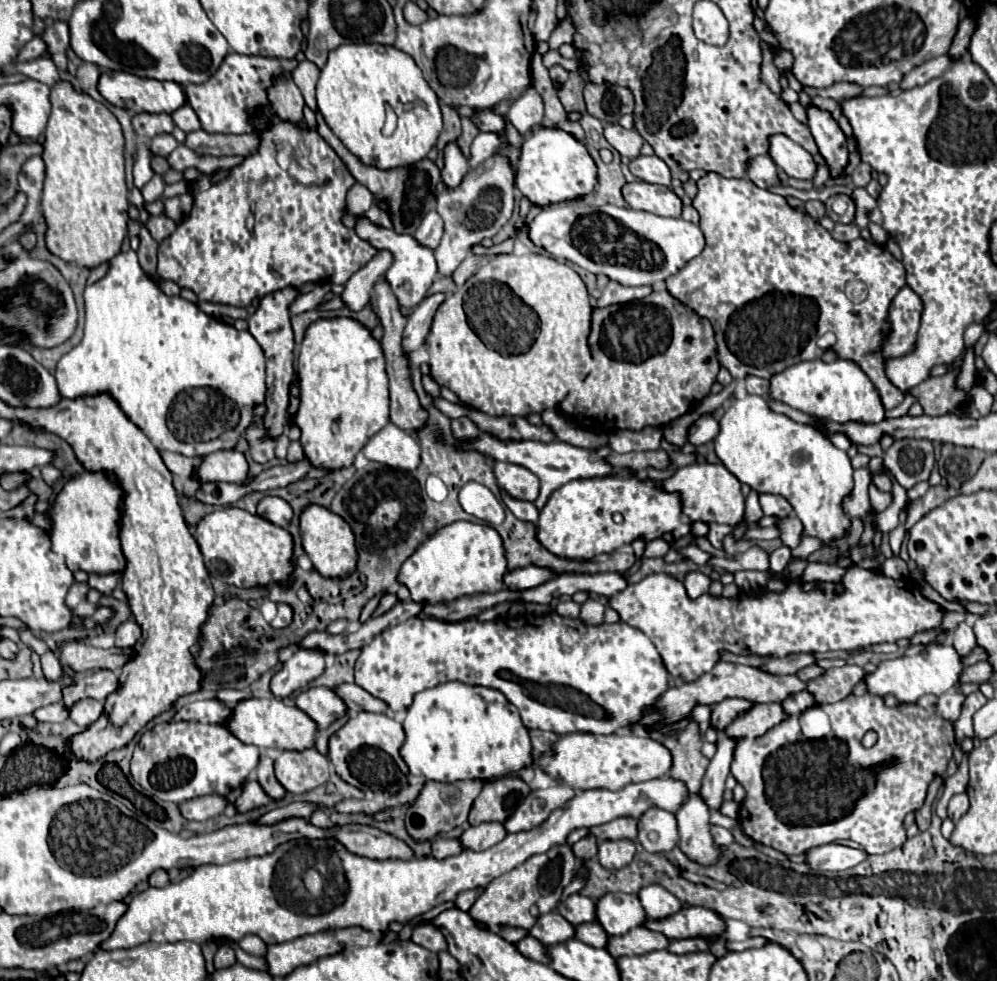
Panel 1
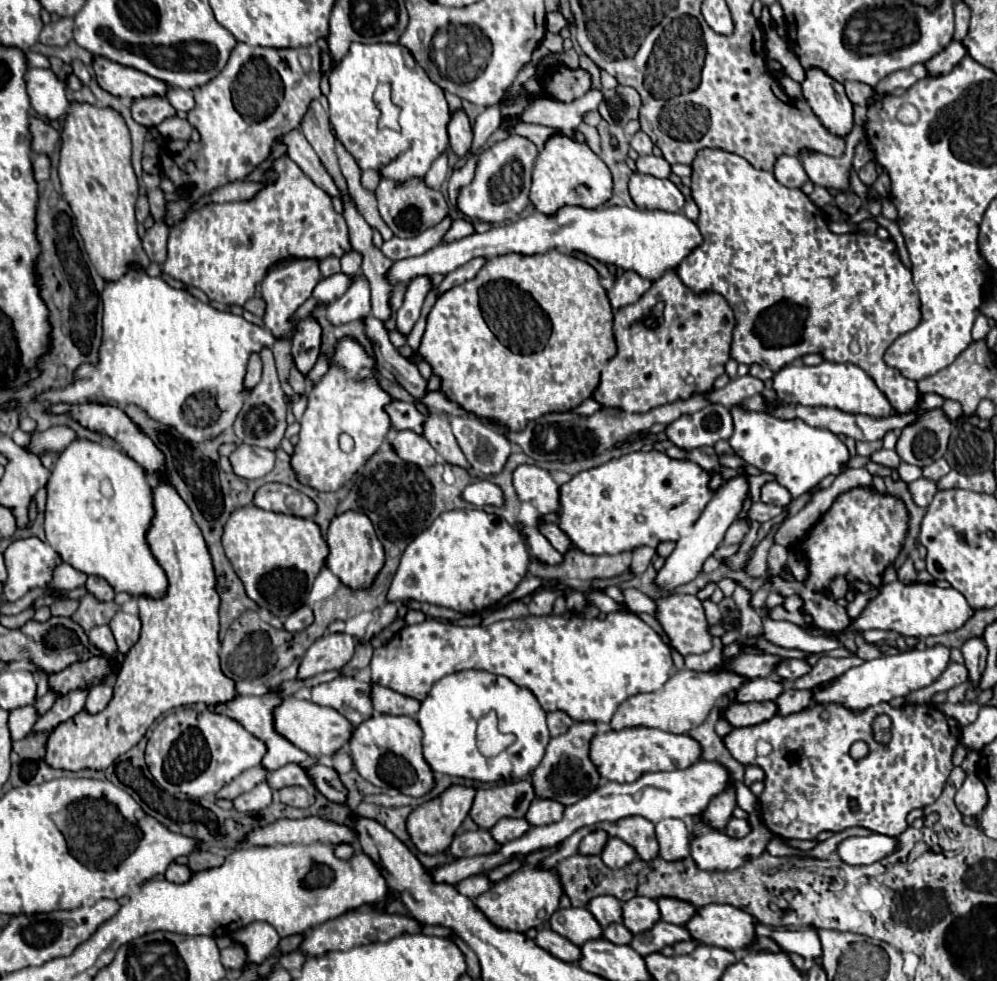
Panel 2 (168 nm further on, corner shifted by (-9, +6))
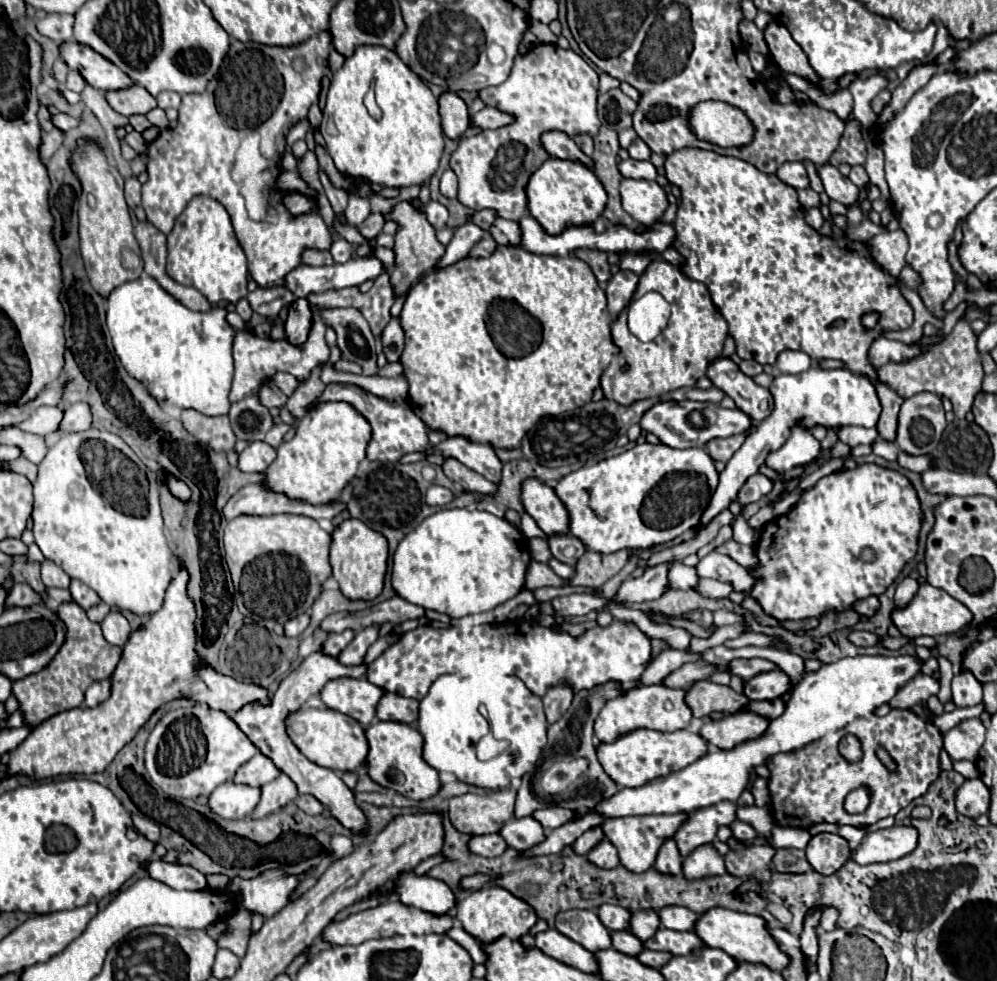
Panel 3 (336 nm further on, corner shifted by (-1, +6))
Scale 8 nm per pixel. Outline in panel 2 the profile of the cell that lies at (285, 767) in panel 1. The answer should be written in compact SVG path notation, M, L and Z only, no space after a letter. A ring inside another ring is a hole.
M286 764L278 770L274 770L268 778L268 784L272 790L280 790L284 786L302 786L302 788L310 788L312 780L308 778L306 770L300 768L298 764Z

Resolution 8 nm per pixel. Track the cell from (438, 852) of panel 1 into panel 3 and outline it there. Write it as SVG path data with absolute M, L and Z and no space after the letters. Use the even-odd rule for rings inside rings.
M482 834L482 836L472 836L468 840L468 850L472 854L486 856L486 858L500 856L506 850L506 846L508 844L504 842L504 838L500 838L500 834Z

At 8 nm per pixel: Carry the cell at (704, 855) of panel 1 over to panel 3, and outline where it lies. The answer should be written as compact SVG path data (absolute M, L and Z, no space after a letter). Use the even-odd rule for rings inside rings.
M702 844L684 858L684 876L686 878L706 878L724 874L724 858L712 844Z

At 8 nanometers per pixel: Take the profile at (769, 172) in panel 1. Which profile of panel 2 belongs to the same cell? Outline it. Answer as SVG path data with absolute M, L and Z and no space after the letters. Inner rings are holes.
M780 156L774 164L774 176L788 188L800 188L808 182L808 174L804 174L804 166L800 166L800 158L796 156Z

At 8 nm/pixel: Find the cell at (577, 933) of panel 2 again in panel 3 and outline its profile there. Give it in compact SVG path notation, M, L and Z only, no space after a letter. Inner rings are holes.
M566 910L556 916L554 928L590 952L610 948L610 932L594 910Z

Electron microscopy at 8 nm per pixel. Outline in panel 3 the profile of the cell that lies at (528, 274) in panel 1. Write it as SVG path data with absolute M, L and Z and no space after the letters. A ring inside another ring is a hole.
M498 246L490 258L462 258L448 270L436 270L436 272L426 274L424 280L410 290L406 304L400 312L400 322L406 332L406 346L404 346L400 360L404 364L404 374L410 382L408 394L410 394L412 406L414 406L416 414L420 414L424 424L434 430L444 430L448 436L458 434L458 436L472 438L472 442L490 442L494 448L508 448L508 450L518 448L522 436L540 418L556 417L562 412L574 412L576 408L586 404L592 398L592 392L600 386L600 374L602 374L604 366L608 366L612 356L618 352L610 340L612 320L606 310L606 294L598 286L596 276L592 274L590 266L572 256L568 256L568 258L538 256L528 250L520 250L516 246Z

